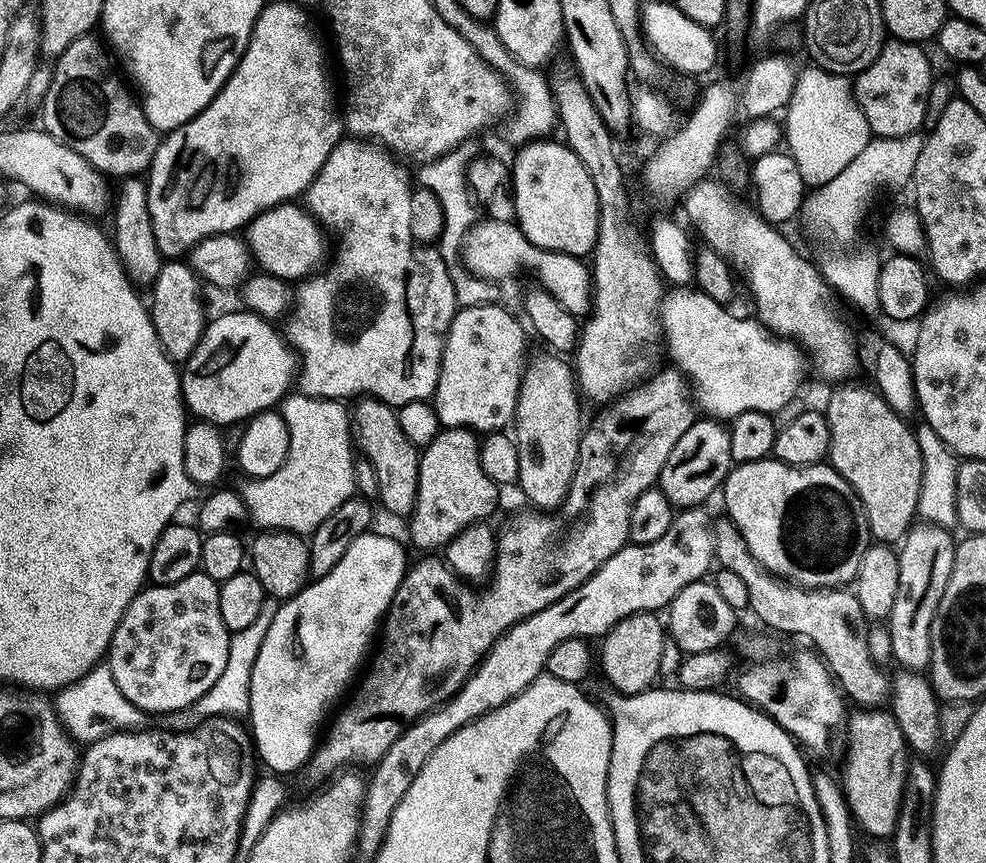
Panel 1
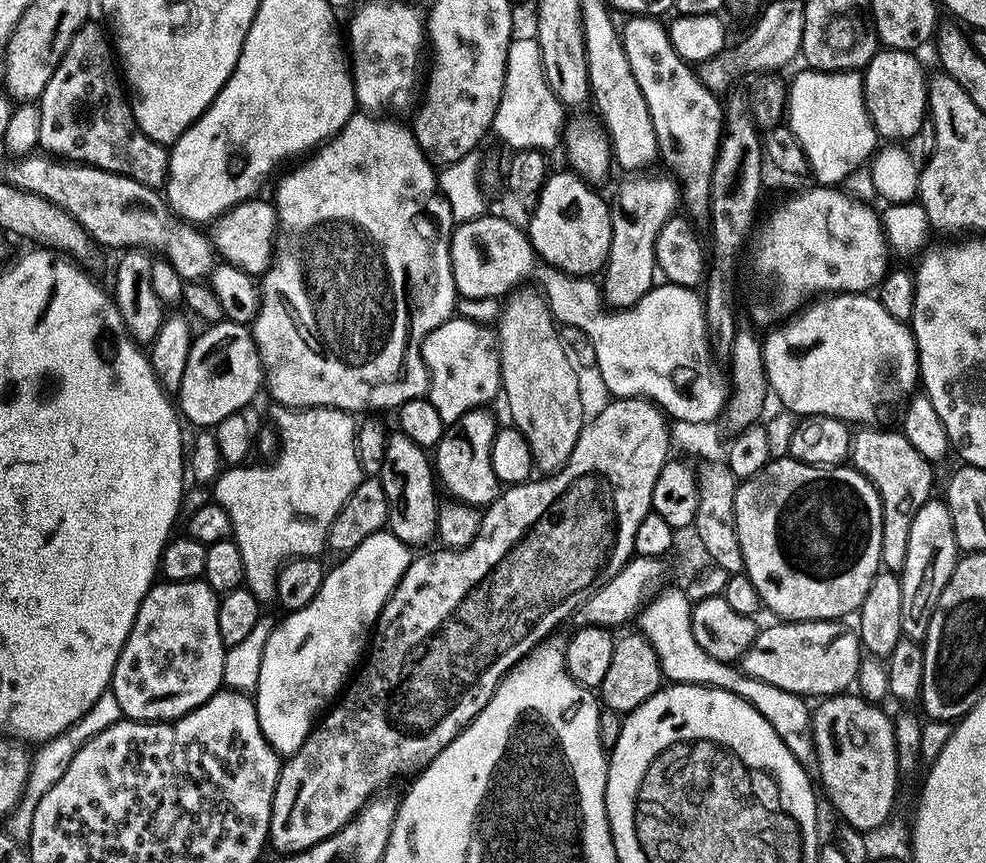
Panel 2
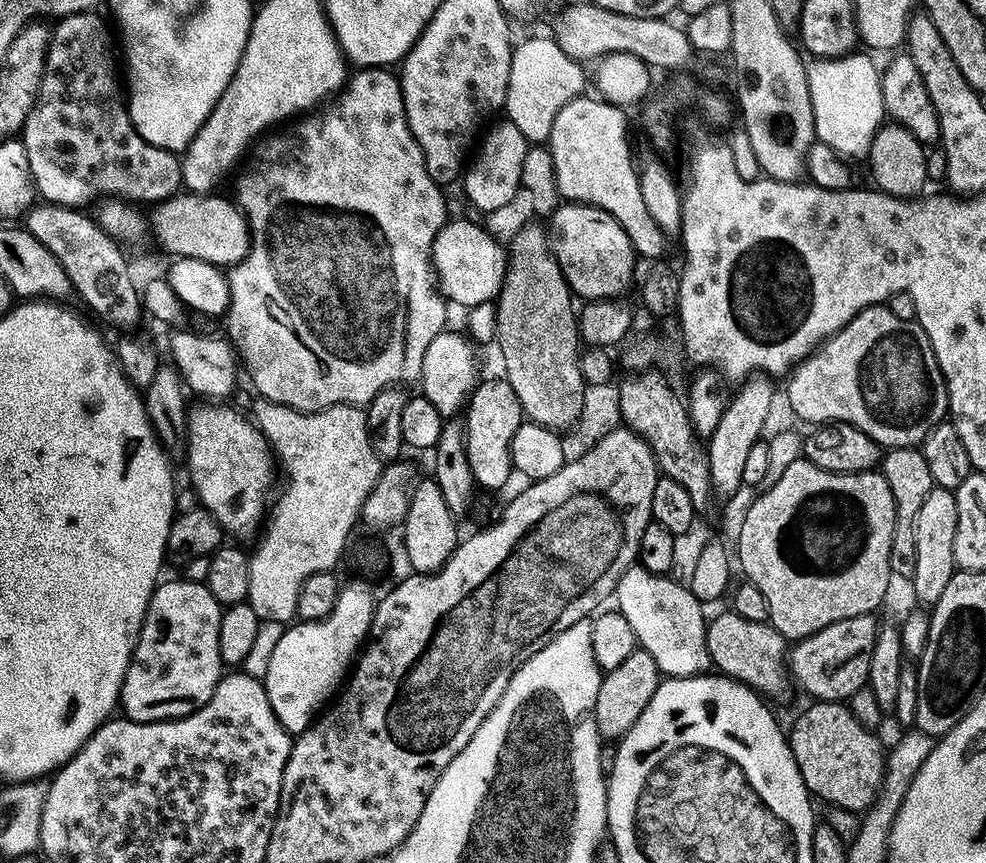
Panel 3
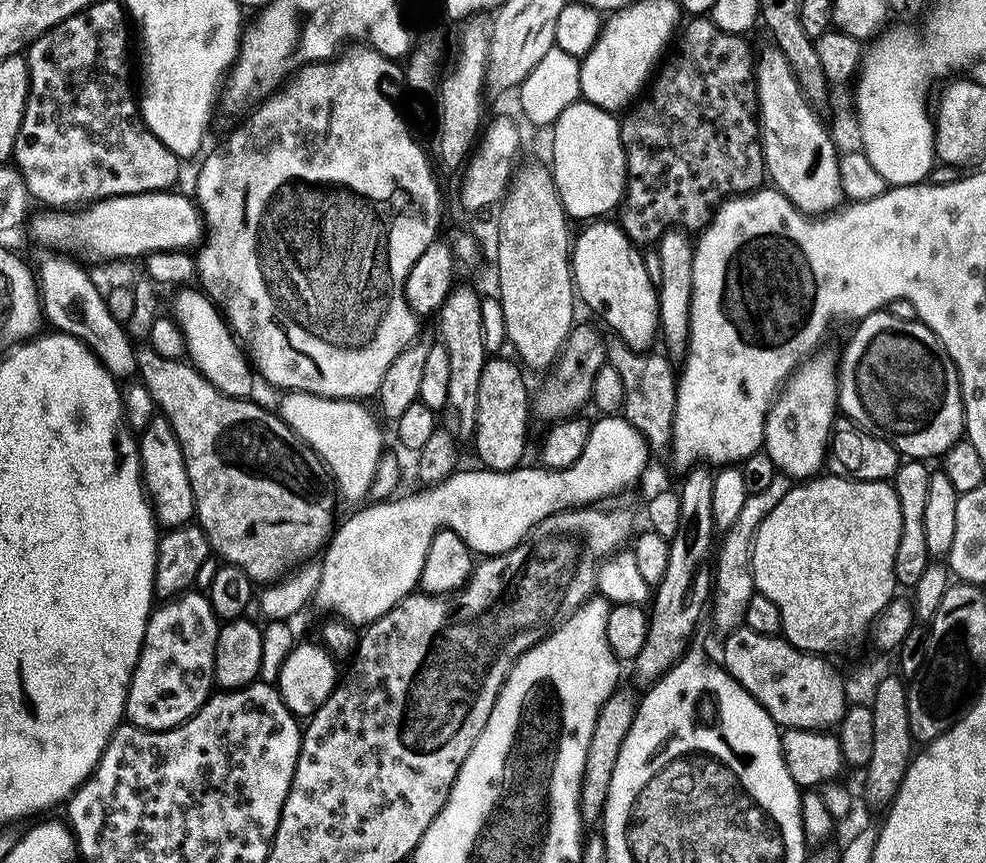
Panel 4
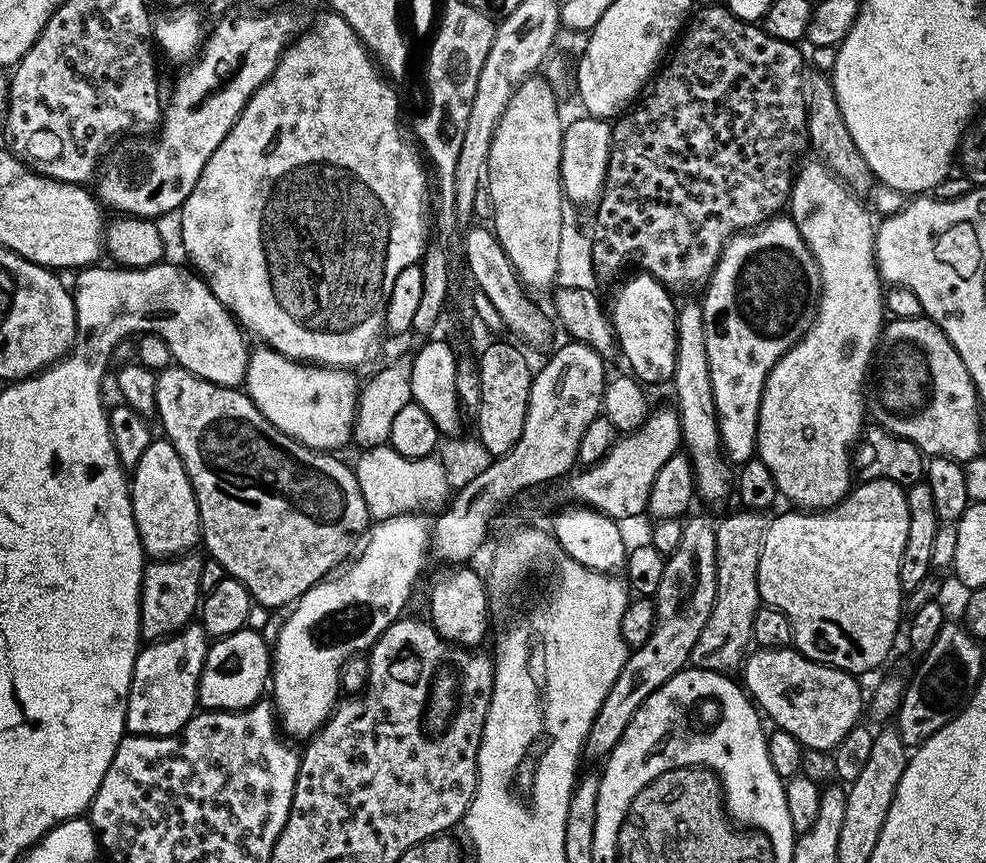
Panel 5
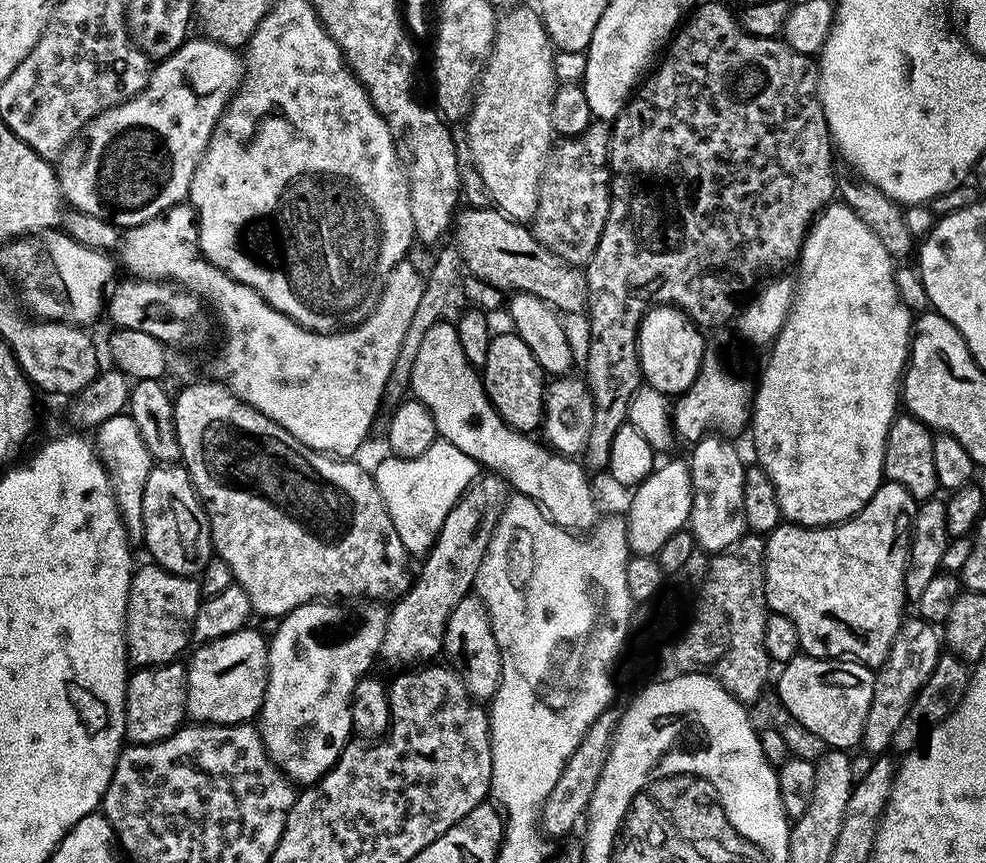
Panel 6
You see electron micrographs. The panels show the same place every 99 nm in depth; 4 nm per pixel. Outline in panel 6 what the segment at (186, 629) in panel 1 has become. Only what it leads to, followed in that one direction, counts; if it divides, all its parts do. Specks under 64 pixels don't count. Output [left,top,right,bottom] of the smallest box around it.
[124,663,188,744]

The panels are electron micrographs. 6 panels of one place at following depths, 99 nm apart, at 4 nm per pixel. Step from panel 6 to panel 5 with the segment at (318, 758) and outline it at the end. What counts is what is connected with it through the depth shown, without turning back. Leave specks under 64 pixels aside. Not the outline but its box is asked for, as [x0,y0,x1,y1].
[270,514,430,738]

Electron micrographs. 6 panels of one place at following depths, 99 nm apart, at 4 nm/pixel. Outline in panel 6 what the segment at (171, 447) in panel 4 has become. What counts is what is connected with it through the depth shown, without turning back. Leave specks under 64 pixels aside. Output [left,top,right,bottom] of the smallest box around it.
[142,463,214,577]

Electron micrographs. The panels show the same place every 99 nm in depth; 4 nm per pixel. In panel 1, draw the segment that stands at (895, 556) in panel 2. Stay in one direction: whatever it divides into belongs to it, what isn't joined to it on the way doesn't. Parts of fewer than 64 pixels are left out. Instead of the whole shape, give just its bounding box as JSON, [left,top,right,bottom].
[826,388,922,546]

